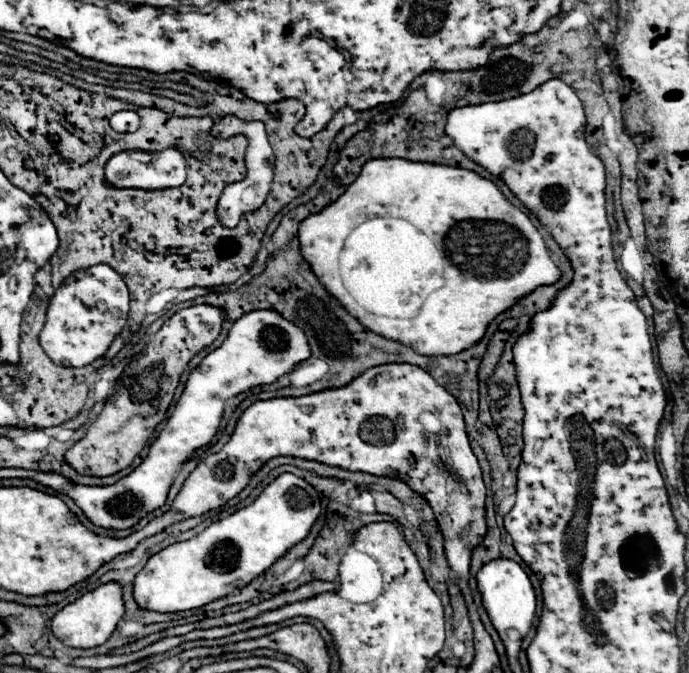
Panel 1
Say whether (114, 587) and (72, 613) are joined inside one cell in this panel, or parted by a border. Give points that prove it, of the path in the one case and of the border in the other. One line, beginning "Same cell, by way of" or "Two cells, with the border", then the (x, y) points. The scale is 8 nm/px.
Same cell, by way of (95, 607)

